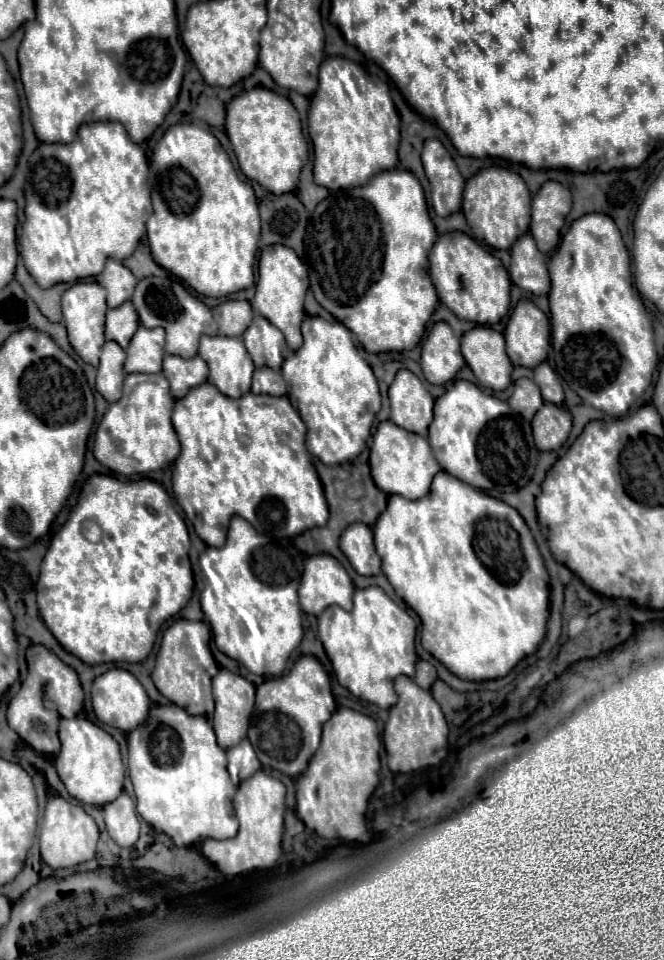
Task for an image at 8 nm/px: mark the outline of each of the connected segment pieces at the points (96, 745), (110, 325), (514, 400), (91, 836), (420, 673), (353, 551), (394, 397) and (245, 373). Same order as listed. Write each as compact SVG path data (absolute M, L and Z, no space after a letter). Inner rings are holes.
M85 717L61 719L59 739L61 739L61 751L55 757L55 767L71 797L79 799L85 805L103 807L105 803L111 803L113 799L117 799L117 795L121 795L125 767L121 761L119 745L107 731L87 721Z
M125 301L121 307L107 311L107 323L105 323L105 339L117 341L123 349L129 345L133 333L139 327L137 311L133 311L133 303Z
M517 379L515 381L515 389L513 389L513 395L509 399L509 405L513 407L513 411L517 411L523 419L531 421L533 415L541 409L543 405L543 399L541 399L541 393L539 393L539 387L531 381L531 379Z
M51 797L49 799L49 803L45 807L41 829L39 829L41 859L49 867L53 867L53 869L75 867L79 863L85 863L85 861L93 859L96 855L98 839L99 829L97 823L79 805L71 805L63 797Z
M417 661L413 681L415 681L421 689L429 691L431 685L435 683L435 679L437 679L437 669L435 669L431 663L427 663L427 661Z
M363 523L349 525L339 539L339 547L359 575L379 575L381 559L375 553L373 531Z
M399 369L389 387L391 421L411 433L427 437L427 427L433 419L433 397L409 369Z
M203 337L199 355L209 365L209 383L223 395L239 399L251 391L251 377L255 371L241 337Z

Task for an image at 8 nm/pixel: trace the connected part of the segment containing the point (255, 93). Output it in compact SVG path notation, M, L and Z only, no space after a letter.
M263 87L237 95L227 105L225 131L245 177L257 181L273 195L293 193L297 189L299 173L309 159L309 145L301 133L299 113L287 97Z

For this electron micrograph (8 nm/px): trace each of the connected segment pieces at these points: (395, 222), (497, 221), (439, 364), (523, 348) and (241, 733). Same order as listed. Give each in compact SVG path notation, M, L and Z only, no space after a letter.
M391 169L391 171L381 171L381 175L375 175L365 187L337 191L337 193L331 195L331 201L327 197L327 199L323 199L317 205L317 209L313 211L311 229L313 229L311 237L315 241L315 249L311 253L315 257L309 259L309 281L311 281L311 291L313 291L313 297L317 299L317 303L323 309L327 309L337 321L341 321L357 337L357 341L365 347L367 353L387 353L387 351L407 351L407 349L413 349L424 337L430 317L433 315L437 303L439 303L439 297L437 297L437 291L433 287L433 281L429 279L429 259L427 259L429 251L431 251L431 247L433 247L433 243L437 239L437 231L435 231L435 225L429 219L427 201L425 201L423 187L421 187L419 179L411 171Z
M501 167L483 169L465 185L463 213L477 239L485 241L493 249L511 249L511 245L529 229L531 193L521 175Z
M435 323L423 341L421 369L429 383L443 385L451 381L457 371L465 365L459 349L459 339L447 323Z
M523 299L513 309L505 327L507 355L513 365L537 367L547 359L551 327L547 315Z
M219 669L219 673L213 677L213 697L215 700L215 710L212 718L213 729L217 735L217 743L219 747L227 750L228 764L227 770L231 779L235 782L241 782L241 763L243 763L243 741L247 739L247 731L251 723L251 716L253 714L255 705L256 686L249 683L247 679L241 675L231 673L229 669Z

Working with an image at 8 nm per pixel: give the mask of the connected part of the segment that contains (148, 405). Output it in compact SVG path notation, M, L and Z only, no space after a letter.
M129 373L123 385L123 397L117 403L111 403L105 411L97 431L95 431L95 445L93 455L95 459L105 465L111 471L119 471L121 475L135 475L135 473L151 473L157 469L163 469L171 465L179 455L179 439L171 425L171 413L173 413L173 397L169 393L169 383L163 377L163 373L157 375L137 375Z

